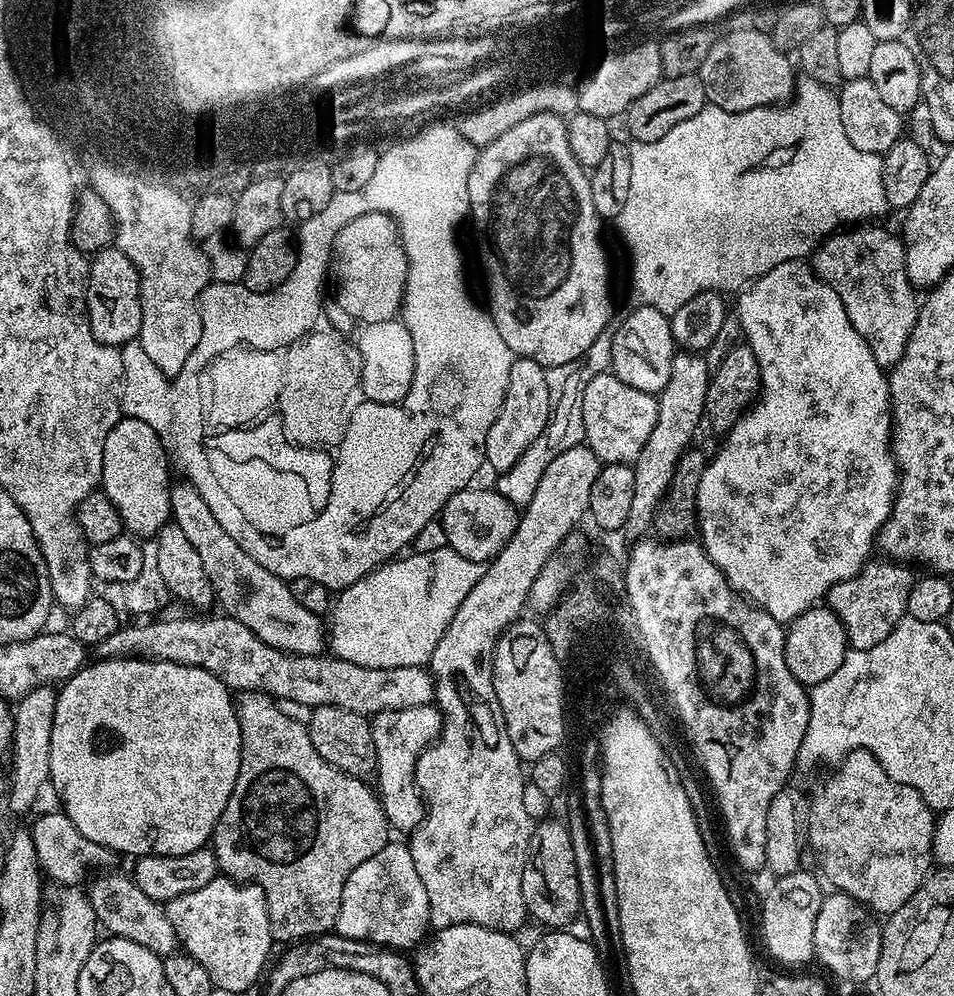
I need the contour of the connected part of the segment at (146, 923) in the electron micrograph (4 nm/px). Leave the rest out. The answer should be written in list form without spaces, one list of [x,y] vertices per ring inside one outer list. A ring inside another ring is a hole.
[[[100,874],[87,889],[88,899],[92,901],[97,921],[109,928],[112,936],[120,936],[126,942],[138,942],[138,946],[146,946],[161,958],[172,955],[181,947],[178,934],[174,930],[174,922],[170,922],[168,909],[154,898],[146,898],[137,886],[135,879],[128,876],[112,876],[116,874]]]

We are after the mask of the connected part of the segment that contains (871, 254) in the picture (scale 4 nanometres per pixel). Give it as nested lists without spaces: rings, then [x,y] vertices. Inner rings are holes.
[[[852,228],[849,232],[834,233],[829,240],[821,239],[818,247],[820,249],[817,250],[816,257],[810,261],[811,267],[820,279],[825,280],[836,291],[838,298],[842,300],[842,306],[846,306],[846,314],[854,330],[862,334],[862,338],[877,357],[885,361],[888,359],[888,362],[899,360],[901,352],[908,345],[908,336],[918,315],[918,292],[908,281],[904,270],[904,245],[901,237],[884,228]]]

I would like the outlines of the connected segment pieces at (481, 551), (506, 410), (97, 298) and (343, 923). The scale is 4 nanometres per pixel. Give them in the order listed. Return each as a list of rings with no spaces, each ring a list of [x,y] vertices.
[[[469,486],[455,492],[444,503],[442,519],[448,547],[462,554],[462,558],[470,558],[474,562],[484,564],[492,561],[504,549],[506,542],[510,542],[516,530],[518,508],[499,490],[492,489],[491,492],[488,488],[476,487]]]
[[[525,356],[513,359],[504,401],[486,434],[484,459],[487,467],[492,467],[496,474],[503,474],[516,465],[534,438],[541,436],[547,428],[548,415],[552,413],[552,398],[550,386],[546,386],[545,365]]]
[[[105,246],[91,257],[84,286],[84,301],[88,307],[88,321],[98,342],[123,346],[133,343],[139,337],[142,326],[140,276],[130,258],[126,258],[120,248]]]
[[[390,842],[374,858],[366,858],[362,866],[358,866],[350,874],[344,887],[344,897],[340,903],[340,913],[336,919],[335,931],[351,940],[366,940],[377,946],[387,946],[397,950],[415,949],[425,939],[424,931],[429,931],[428,895],[422,886],[422,878],[418,878],[416,863],[412,857],[411,847],[404,848],[396,842]]]

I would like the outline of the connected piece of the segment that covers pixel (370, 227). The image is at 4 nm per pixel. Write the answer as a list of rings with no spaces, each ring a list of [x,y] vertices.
[[[383,210],[364,213],[358,224],[344,237],[344,276],[334,274],[334,283],[343,286],[344,306],[357,316],[368,320],[386,322],[397,319],[404,303],[404,287],[408,281],[408,259],[404,253],[404,243],[400,241],[400,230],[395,220]]]

